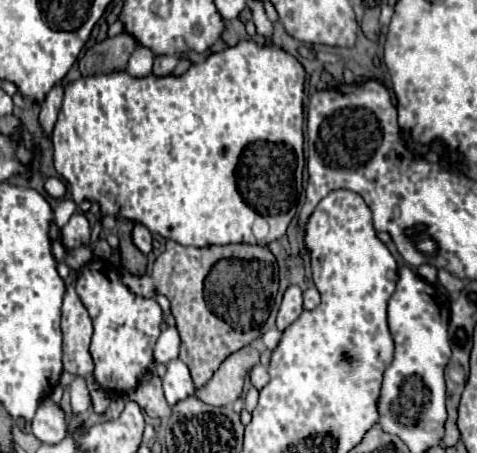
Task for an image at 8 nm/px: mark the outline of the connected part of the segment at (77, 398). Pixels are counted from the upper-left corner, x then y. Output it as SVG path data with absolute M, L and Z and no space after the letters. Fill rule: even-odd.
M74 377L70 383L70 401L72 401L72 415L80 415L90 407L90 391L84 377Z

